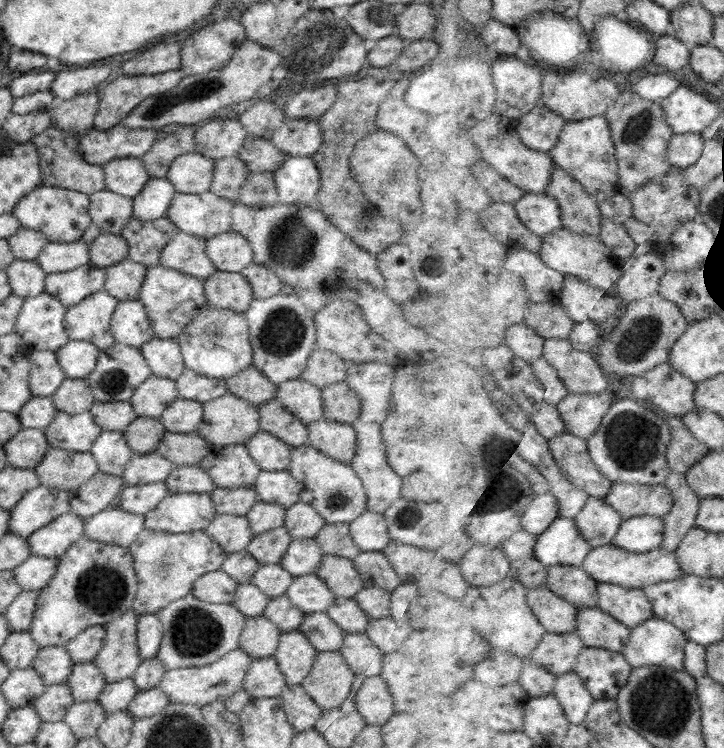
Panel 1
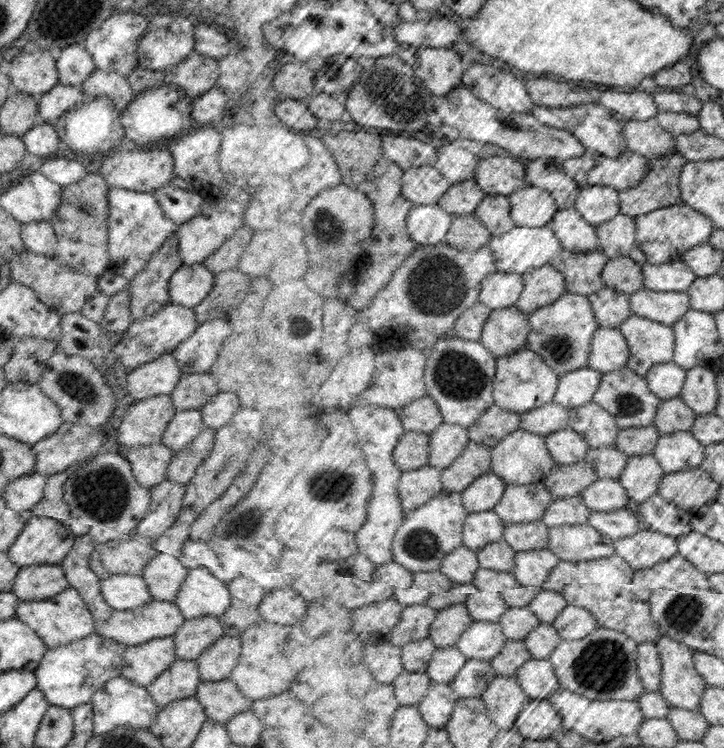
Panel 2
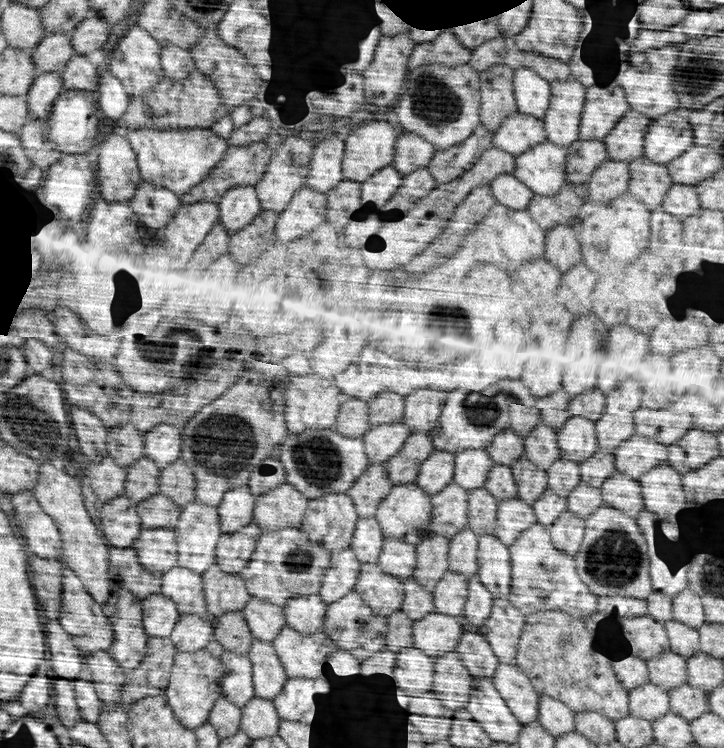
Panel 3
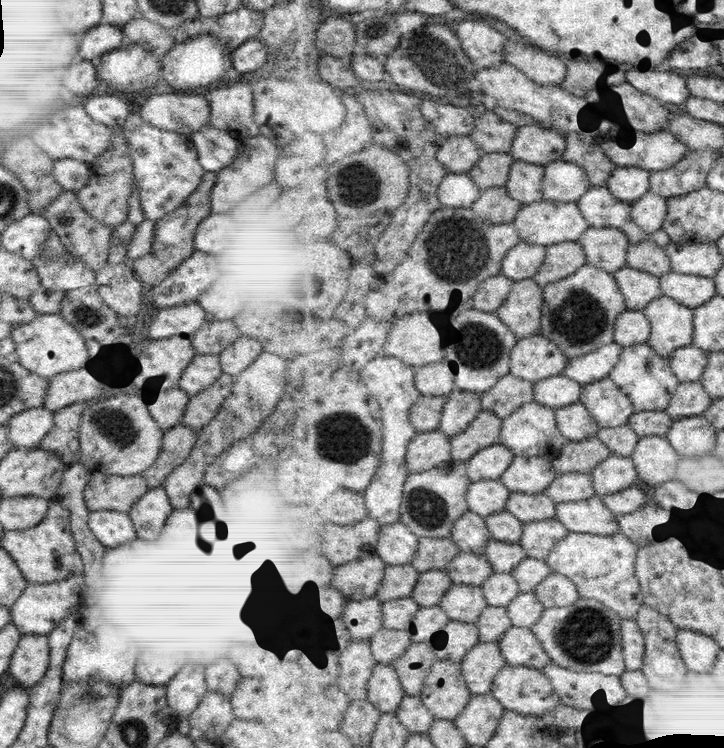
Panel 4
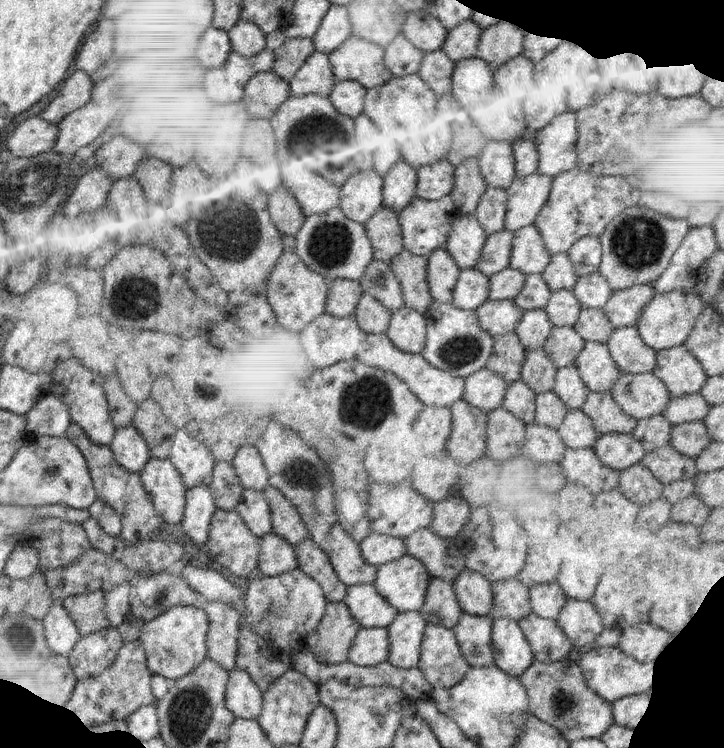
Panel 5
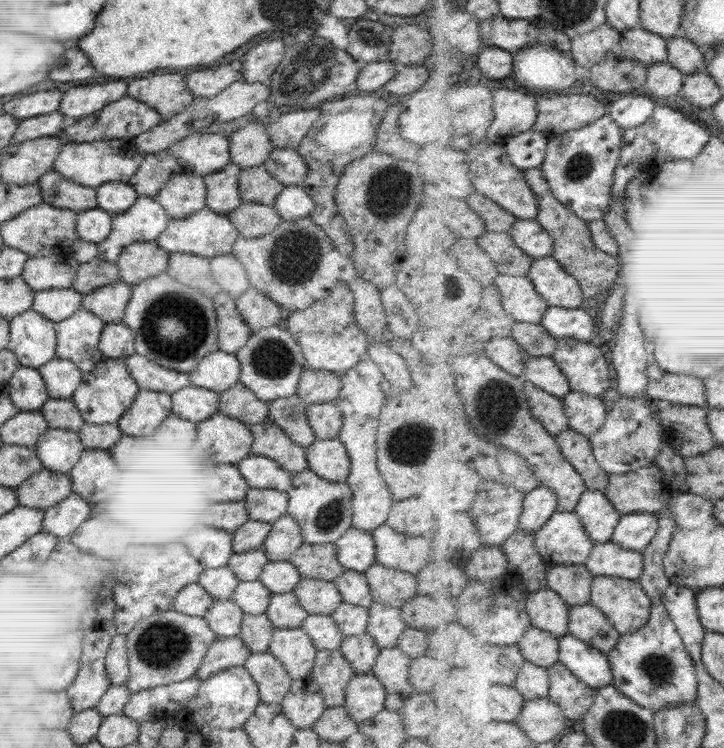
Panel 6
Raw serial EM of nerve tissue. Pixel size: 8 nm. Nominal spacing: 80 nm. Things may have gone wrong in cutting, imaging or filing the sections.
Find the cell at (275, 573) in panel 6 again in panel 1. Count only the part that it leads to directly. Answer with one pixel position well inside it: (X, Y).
(300, 558)

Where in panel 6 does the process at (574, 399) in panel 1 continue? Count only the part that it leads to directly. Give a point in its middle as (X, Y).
(586, 415)

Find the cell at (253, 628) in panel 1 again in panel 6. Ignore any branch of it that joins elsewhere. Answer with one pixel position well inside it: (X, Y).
(226, 653)

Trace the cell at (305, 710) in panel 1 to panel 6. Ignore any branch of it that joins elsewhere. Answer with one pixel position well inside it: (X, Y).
(269, 734)

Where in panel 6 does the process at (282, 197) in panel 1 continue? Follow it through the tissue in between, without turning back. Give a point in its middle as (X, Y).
(291, 204)

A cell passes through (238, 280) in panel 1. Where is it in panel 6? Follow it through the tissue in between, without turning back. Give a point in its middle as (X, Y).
(231, 333)

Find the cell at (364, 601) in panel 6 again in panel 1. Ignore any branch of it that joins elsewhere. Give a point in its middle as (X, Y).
(373, 570)

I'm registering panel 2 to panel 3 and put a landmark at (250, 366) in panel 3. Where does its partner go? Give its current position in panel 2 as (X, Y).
(358, 320)

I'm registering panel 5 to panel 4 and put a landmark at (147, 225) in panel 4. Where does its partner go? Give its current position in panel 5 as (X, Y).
(96, 509)

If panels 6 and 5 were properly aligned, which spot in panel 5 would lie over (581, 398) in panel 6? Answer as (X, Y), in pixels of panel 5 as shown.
(265, 550)

